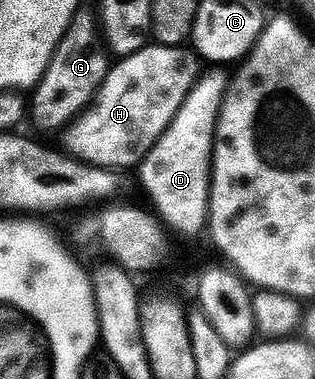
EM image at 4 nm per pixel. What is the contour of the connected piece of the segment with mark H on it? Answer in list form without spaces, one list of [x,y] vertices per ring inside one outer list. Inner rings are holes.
[[[149,44],[128,58],[119,59],[109,69],[91,106],[63,131],[67,153],[89,166],[111,171],[139,167],[200,81],[200,66],[201,59],[184,46]]]

